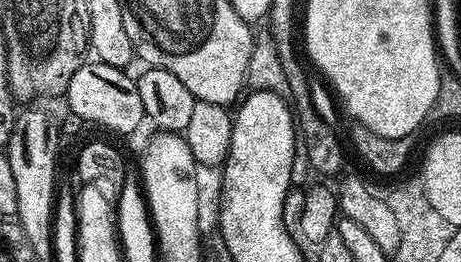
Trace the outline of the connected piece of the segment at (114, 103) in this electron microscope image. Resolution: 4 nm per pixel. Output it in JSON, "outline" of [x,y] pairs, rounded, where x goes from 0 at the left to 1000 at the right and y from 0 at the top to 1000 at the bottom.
{"outline":[[[182,233],[158,279],[141,351],[145,408],[158,435],[178,447],[189,477],[208,469],[215,485],[234,485],[241,500],[260,500],[275,515],[315,469],[306,355],[299,313],[275,290],[278,275],[262,256],[228,248],[213,233]]]}

